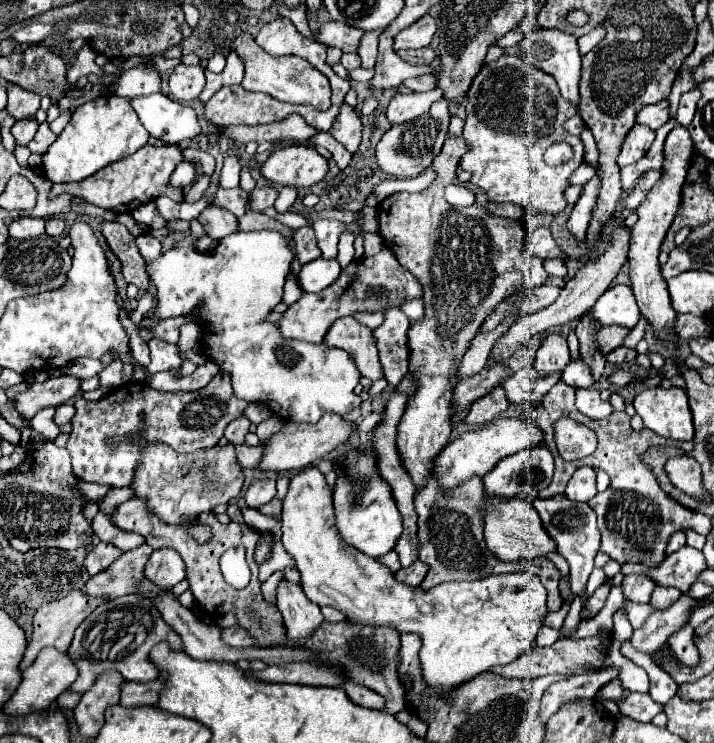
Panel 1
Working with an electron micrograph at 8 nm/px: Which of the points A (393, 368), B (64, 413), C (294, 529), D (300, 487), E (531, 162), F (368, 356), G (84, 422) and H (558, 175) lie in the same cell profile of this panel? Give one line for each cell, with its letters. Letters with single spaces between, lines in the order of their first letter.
A
B
C D
E H
F
G

